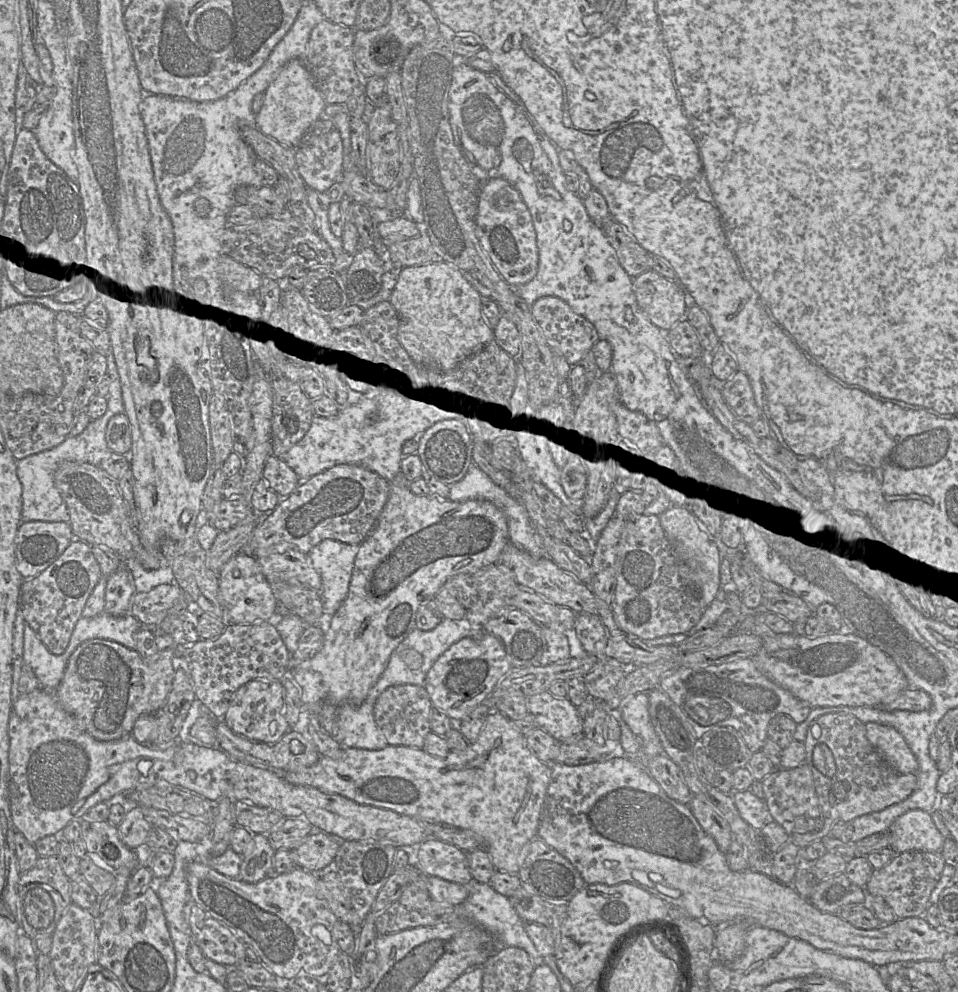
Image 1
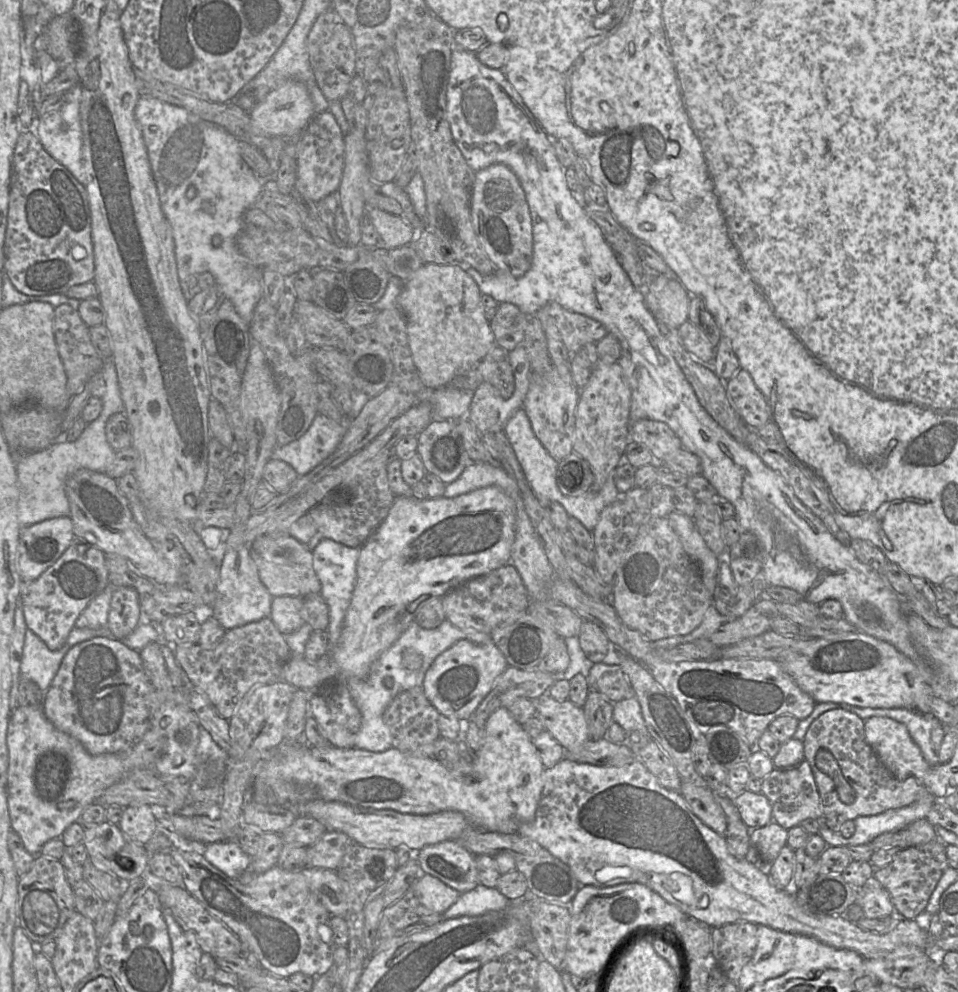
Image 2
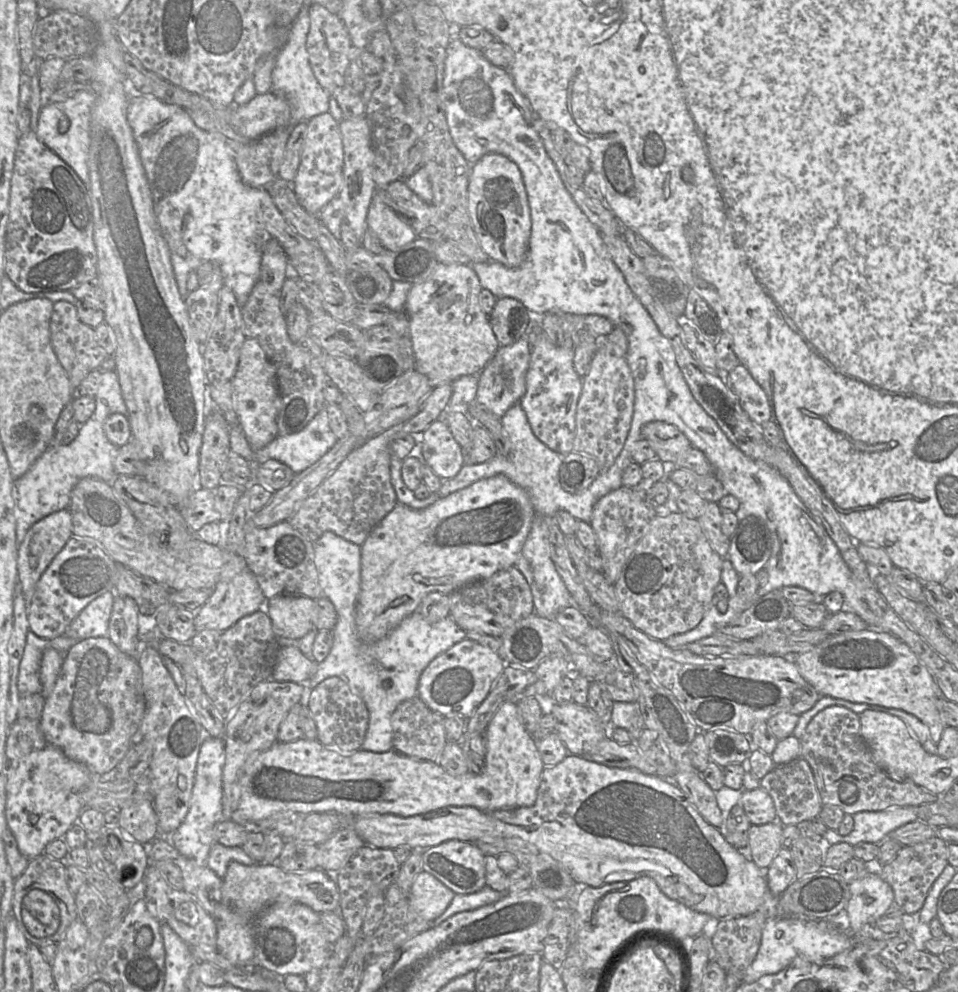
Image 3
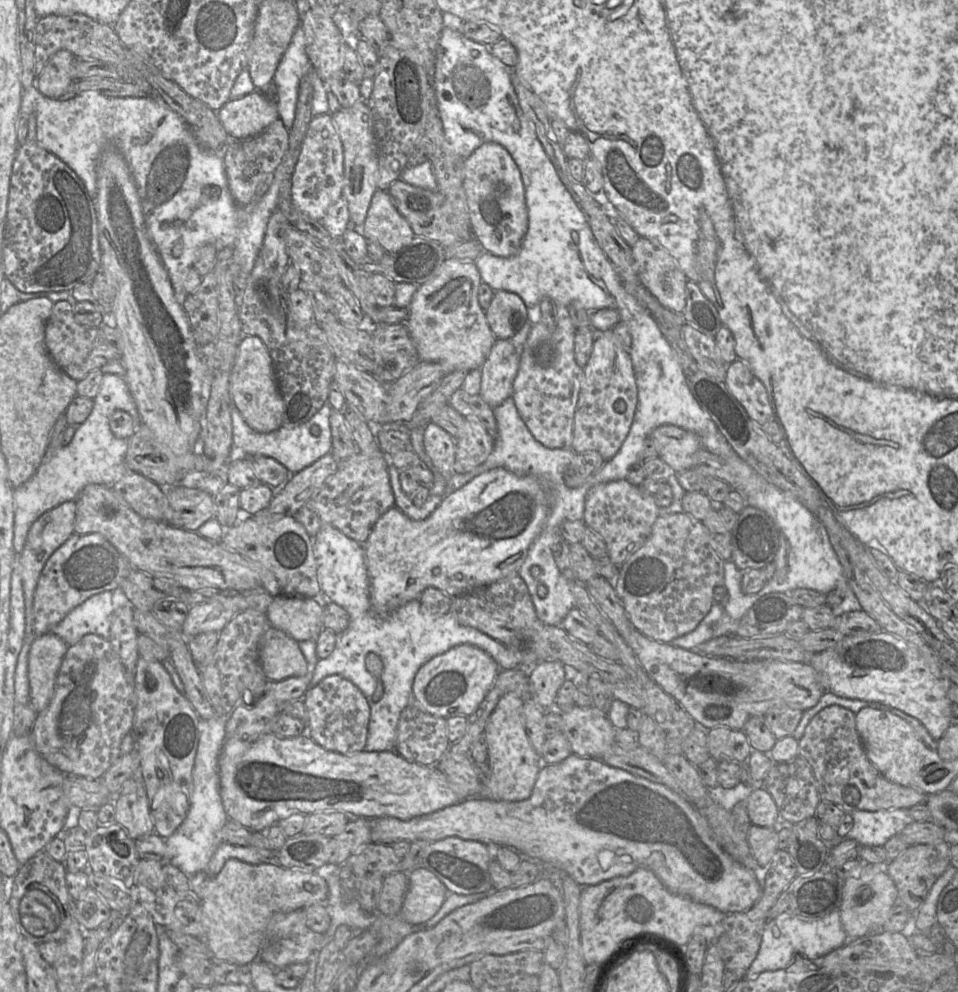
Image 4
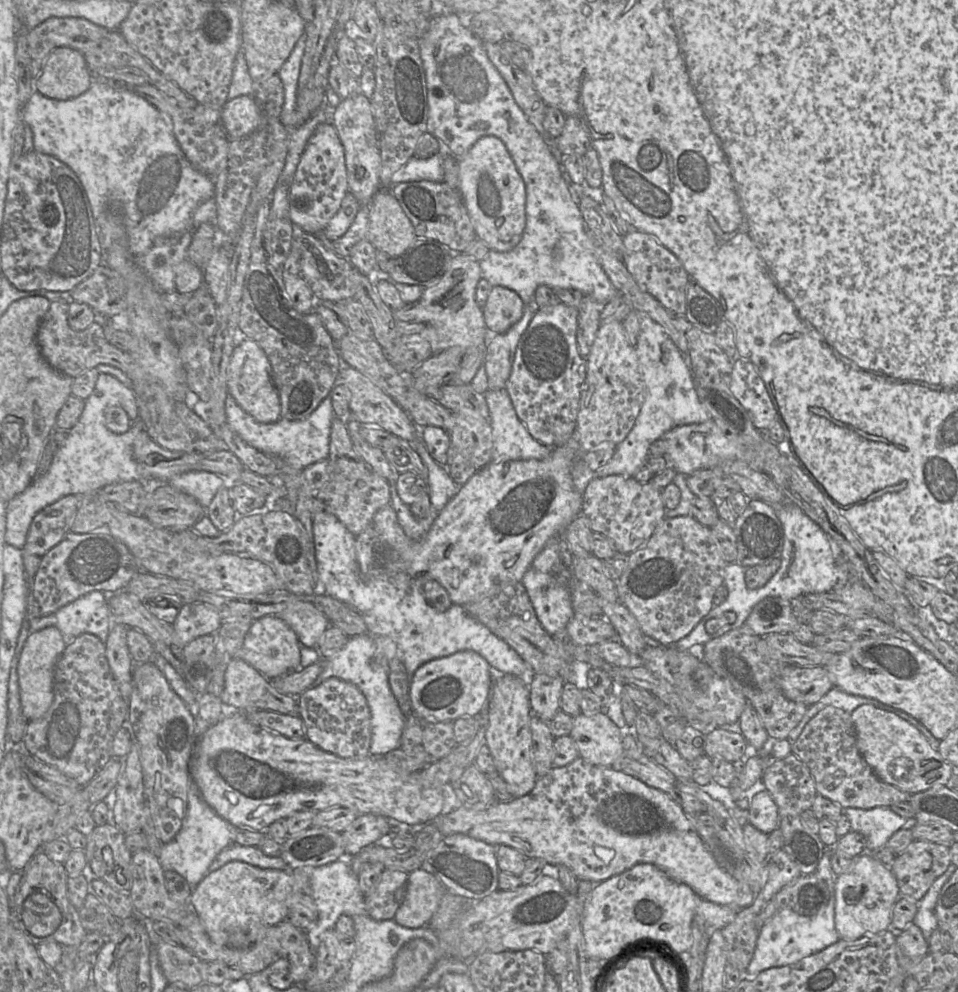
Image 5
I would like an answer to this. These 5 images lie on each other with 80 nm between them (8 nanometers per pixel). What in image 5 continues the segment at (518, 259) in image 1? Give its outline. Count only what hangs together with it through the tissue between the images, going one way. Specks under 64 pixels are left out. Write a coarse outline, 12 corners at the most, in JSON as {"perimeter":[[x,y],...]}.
{"perimeter":[[502,140],[460,157],[477,239],[499,252],[526,226],[525,184]]}

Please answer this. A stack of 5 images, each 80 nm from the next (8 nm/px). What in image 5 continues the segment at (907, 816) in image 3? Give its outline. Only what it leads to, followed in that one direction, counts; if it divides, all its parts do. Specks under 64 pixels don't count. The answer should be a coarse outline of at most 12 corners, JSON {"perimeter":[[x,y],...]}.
{"perimeter":[[888,806],[845,808],[851,831],[865,836],[866,852],[886,846],[911,827]]}

